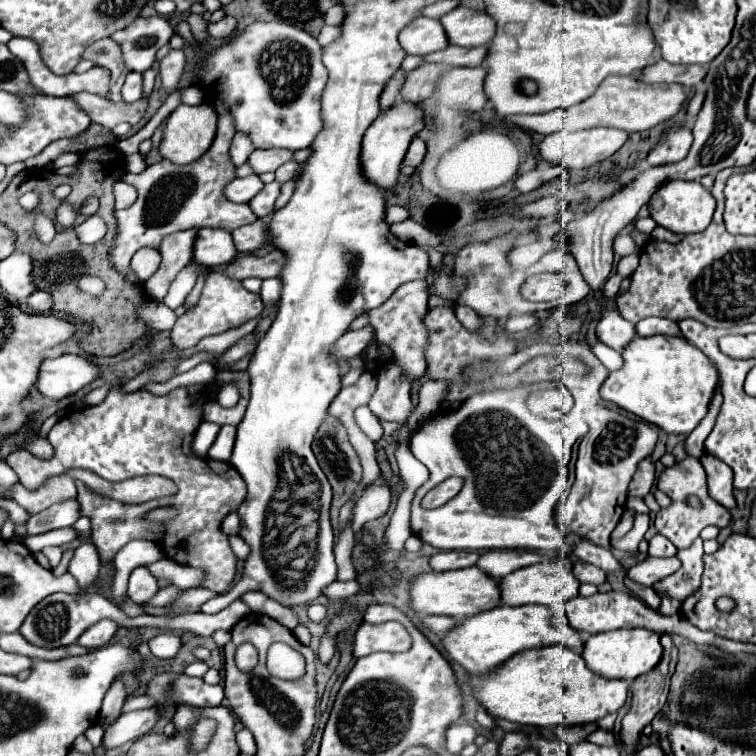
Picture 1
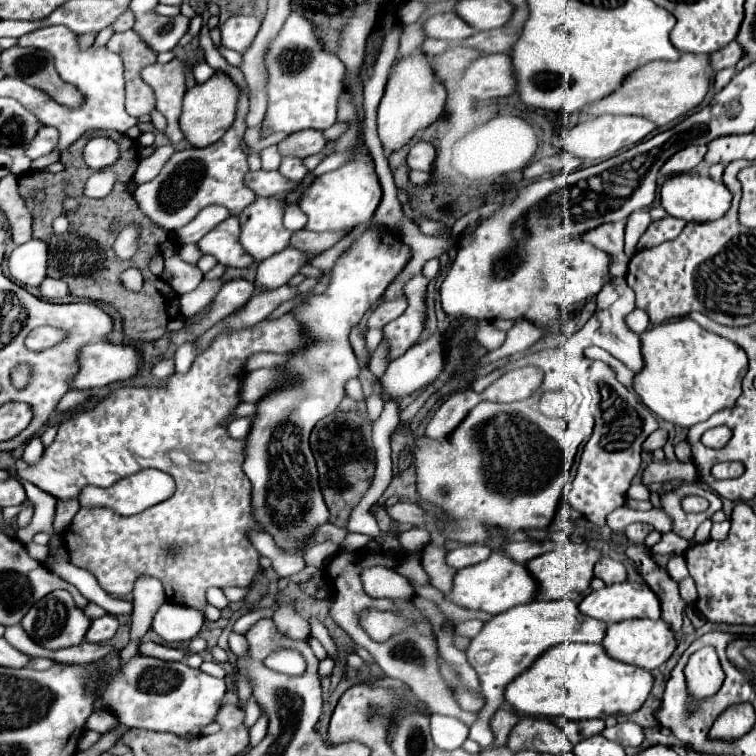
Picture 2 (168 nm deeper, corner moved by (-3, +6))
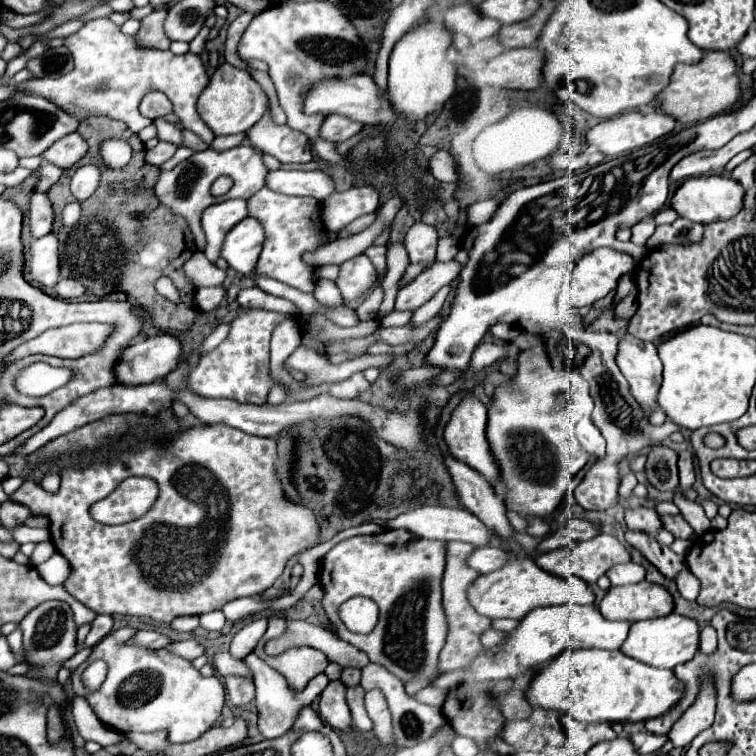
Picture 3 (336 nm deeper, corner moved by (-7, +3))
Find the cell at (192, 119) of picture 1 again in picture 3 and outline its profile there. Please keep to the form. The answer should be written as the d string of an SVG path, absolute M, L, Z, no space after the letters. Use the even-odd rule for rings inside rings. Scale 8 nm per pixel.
M223 63L221 67L217 67L207 89L201 93L197 111L205 119L205 123L213 129L215 135L231 135L251 129L269 111L269 97L247 71Z

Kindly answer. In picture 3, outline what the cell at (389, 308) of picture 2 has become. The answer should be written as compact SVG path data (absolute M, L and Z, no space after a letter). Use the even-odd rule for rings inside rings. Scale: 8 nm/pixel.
M455 259L447 261L447 263L439 263L435 261L429 269L425 269L415 281L411 281L407 287L399 289L397 293L397 301L395 301L395 309L397 311L415 311L419 309L423 303L427 303L443 285L451 283L453 279L457 279L459 271L463 269L461 263L457 263Z

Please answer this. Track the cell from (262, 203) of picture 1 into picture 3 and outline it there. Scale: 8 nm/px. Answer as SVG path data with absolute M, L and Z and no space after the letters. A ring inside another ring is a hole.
M265 115L253 129L249 129L249 141L259 151L277 157L279 161L311 161L309 139L289 129L287 125L275 125L269 115Z

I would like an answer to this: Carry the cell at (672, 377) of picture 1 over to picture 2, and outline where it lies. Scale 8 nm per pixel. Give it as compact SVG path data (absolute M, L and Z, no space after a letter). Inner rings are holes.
M689 318L647 328L647 332L641 334L641 350L643 350L645 366L643 370L639 370L639 374L633 376L633 390L641 396L643 404L649 410L653 410L663 420L673 422L675 426L691 428L707 420L711 414L727 406L733 406L741 394L741 380L747 374L745 352L737 344L703 330L699 324L695 324Z

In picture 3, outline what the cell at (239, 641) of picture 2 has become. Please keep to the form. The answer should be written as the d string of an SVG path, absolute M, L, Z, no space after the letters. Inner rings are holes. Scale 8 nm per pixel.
M249 653L249 655L245 657L245 663L247 663L249 669L253 671L253 681L255 681L255 689L257 689L255 705L257 705L257 711L259 711L257 727L259 727L259 731L261 731L261 735L263 735L265 739L275 739L275 737L285 735L285 733L293 727L293 723L295 723L295 719L297 719L297 713L299 713L305 705L309 705L309 703L325 689L325 685L329 683L327 675L321 673L321 675L313 677L303 691L295 691L295 689L291 689L291 687L287 685L287 679L285 679L279 671L275 671L273 667L269 667L269 665L267 665L263 659L259 659L255 653Z

